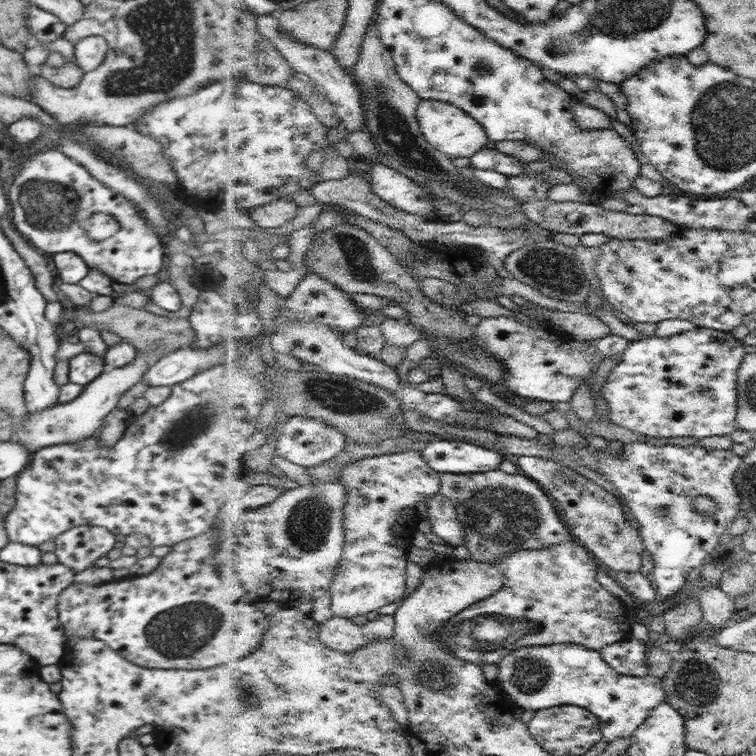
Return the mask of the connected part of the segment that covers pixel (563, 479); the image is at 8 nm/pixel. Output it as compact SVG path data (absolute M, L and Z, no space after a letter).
M539 457L521 458L520 466L526 475L537 479L557 505L565 511L570 530L601 563L618 573L642 571L642 553L646 552L647 544L639 527L624 512L621 500L612 492L586 478L584 474L572 470L570 466L552 460Z

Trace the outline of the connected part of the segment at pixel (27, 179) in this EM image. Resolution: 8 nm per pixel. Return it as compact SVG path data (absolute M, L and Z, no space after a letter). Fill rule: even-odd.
M48 150L29 157L10 185L7 198L13 226L44 252L75 252L90 269L101 270L114 282L122 284L161 274L165 267L165 242L160 240L139 208L126 197L118 196L113 188L92 178L85 166L62 152ZM96 213L109 214L118 221L120 228L112 238L96 242L85 233L84 220Z

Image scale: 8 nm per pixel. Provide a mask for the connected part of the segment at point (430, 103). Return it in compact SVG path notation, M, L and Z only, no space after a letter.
M423 99L419 108L419 119L428 142L452 158L468 157L472 159L482 149L487 148L488 142L491 141L487 128L484 128L484 125L476 120L475 116L443 100Z

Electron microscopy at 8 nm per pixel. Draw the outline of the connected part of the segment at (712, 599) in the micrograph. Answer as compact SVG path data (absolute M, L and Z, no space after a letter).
M719 586L699 587L697 592L703 621L711 624L716 631L726 627L726 622L729 622L735 612L734 599Z

